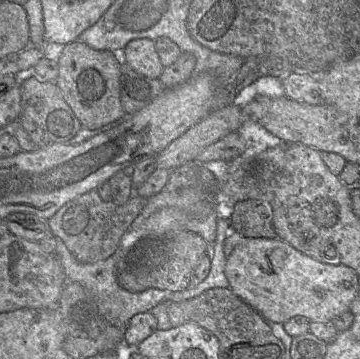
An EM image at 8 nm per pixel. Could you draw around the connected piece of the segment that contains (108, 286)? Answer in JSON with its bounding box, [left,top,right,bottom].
[55,221,170,327]

